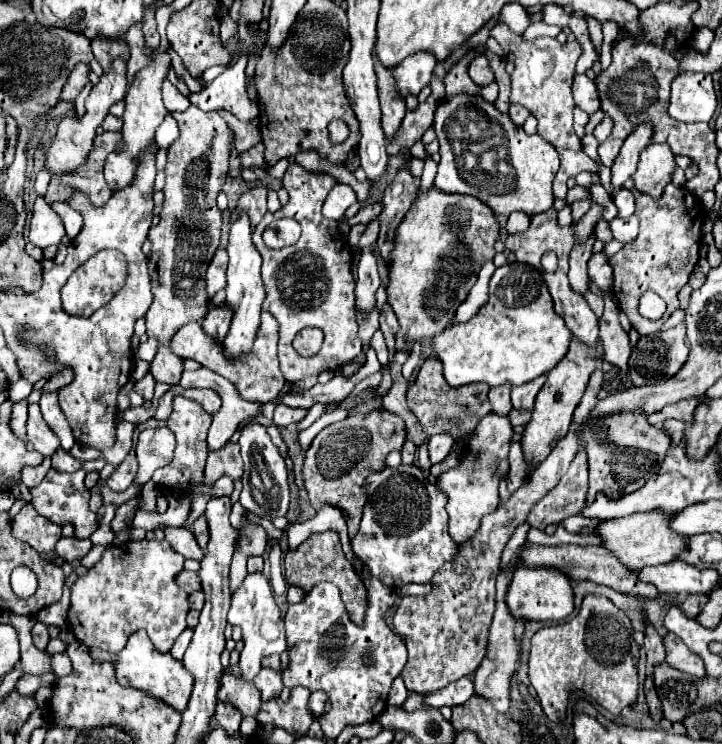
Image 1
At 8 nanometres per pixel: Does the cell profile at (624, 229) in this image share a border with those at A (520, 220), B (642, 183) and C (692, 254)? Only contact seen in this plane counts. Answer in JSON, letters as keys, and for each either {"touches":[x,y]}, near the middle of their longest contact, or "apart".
{"A":"apart","B":"apart","C":{"touches":[638,229]}}

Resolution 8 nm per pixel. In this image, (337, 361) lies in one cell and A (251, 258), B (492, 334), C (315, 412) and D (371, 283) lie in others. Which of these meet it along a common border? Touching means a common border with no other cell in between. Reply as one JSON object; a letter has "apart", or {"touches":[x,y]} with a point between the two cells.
{"A":{"touches":[260,269]},"B":"apart","C":"apart","D":{"touches":[354,290]}}

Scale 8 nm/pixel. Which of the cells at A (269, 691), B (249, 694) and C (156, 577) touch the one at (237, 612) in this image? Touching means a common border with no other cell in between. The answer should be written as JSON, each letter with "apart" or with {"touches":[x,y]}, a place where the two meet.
{"A":{"touches":[256,674]},"B":{"touches":[244,678]},"C":"apart"}

